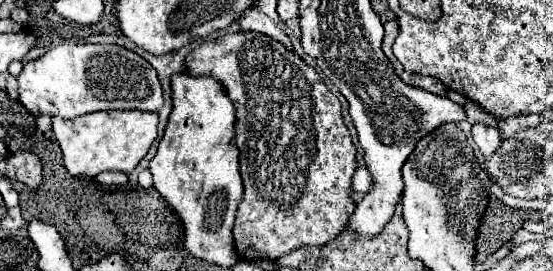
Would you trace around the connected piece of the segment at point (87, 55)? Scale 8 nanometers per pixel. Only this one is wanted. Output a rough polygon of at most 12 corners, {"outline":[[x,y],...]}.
{"outline":[[63,43],[23,65],[33,115],[159,111],[153,65]]}

